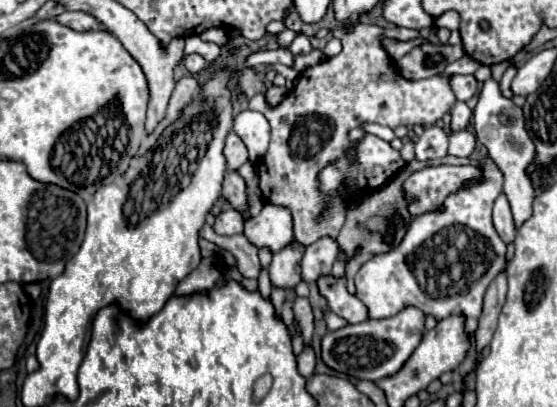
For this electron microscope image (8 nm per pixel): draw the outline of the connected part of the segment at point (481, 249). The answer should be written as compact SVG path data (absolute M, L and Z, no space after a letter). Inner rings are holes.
M484 157L478 169L480 179L464 183L460 191L448 195L440 211L428 211L428 215L416 217L398 247L388 253L374 255L360 267L354 277L356 297L368 307L370 319L392 317L406 305L414 305L436 319L444 319L452 313L464 313L466 331L470 335L476 331L486 287L504 269L506 255L506 243L498 237L492 225L492 205L502 193L504 177L490 157ZM454 229L466 233L458 235L456 231L456 237L468 237L468 247L456 249Z

